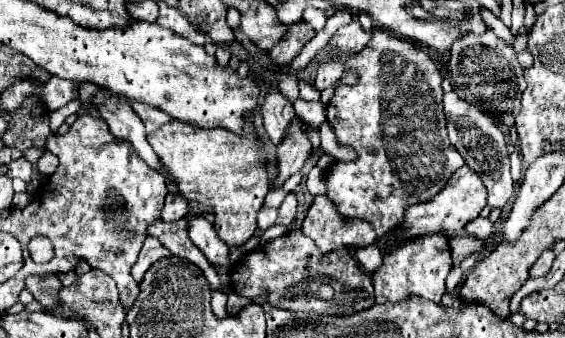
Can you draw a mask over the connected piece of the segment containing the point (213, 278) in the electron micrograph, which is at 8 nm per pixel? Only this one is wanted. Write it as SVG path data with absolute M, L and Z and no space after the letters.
M155 222L155 224L151 224L149 234L155 236L165 248L169 248L173 256L185 258L185 260L193 262L195 266L199 266L201 272L203 272L203 276L209 280L211 290L219 290L221 288L221 280L217 276L217 270L207 262L207 258L203 258L203 254L199 254L195 250L195 244L189 240L189 236L185 234L183 226Z

